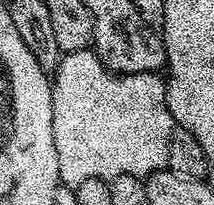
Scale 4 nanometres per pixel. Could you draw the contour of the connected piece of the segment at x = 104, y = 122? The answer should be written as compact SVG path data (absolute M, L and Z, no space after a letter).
M93 48L63 53L52 77L52 135L56 143L56 159L60 163L60 182L73 187L84 179L102 177L102 157L115 157L130 161L133 157L146 157L155 170L167 168L168 143L176 128L174 116L166 106L166 82L157 72L119 75L110 72Z

